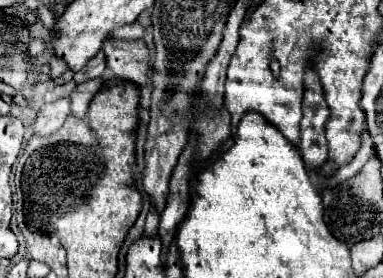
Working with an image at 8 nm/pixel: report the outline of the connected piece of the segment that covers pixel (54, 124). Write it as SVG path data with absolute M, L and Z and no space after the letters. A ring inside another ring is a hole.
M59 98L53 104L45 104L33 124L33 132L37 136L49 136L61 128L65 118L71 114L71 102L69 98Z

